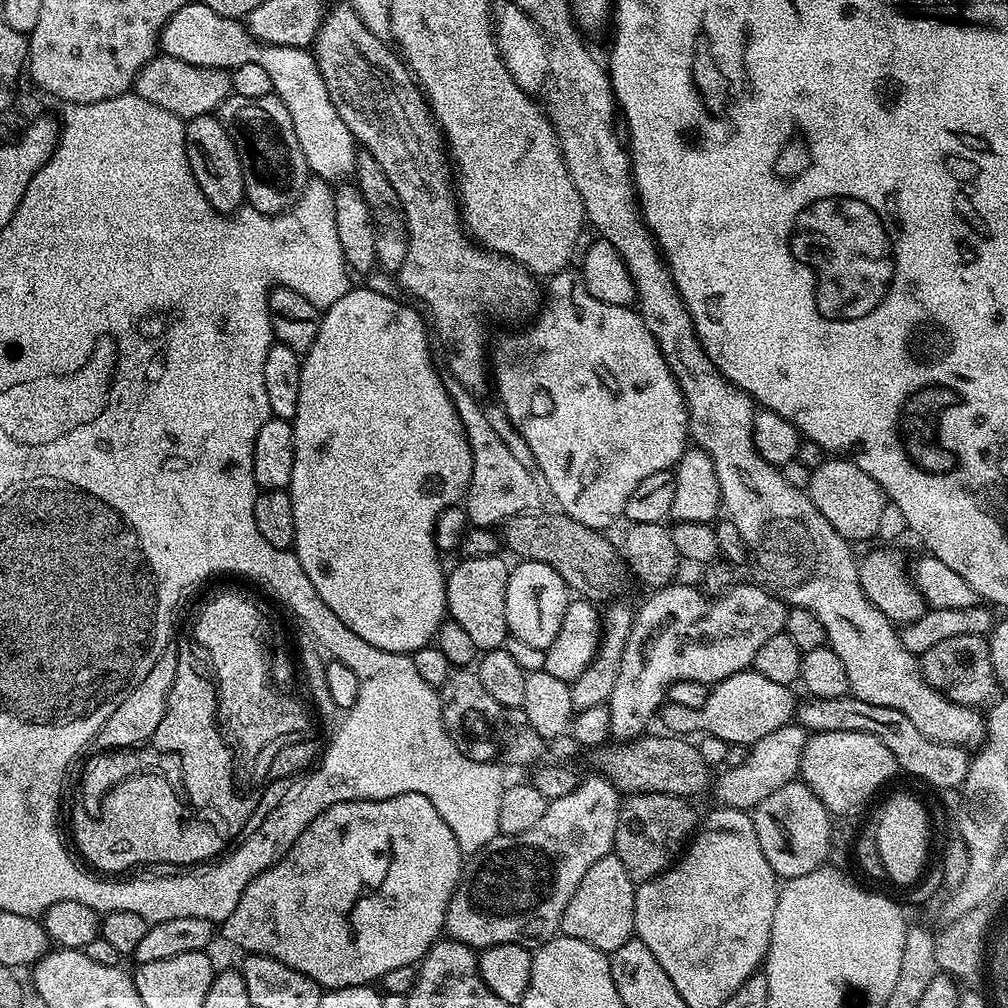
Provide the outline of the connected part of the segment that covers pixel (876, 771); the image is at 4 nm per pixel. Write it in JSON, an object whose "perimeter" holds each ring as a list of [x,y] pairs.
{"perimeter":[[[834,730],[814,732],[809,735],[802,750],[799,779],[826,806],[829,814],[852,812],[864,804],[892,775],[897,775],[898,765],[894,754],[870,734]]]}

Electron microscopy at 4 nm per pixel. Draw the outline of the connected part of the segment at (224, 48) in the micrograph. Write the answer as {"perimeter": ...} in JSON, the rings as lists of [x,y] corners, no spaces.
{"perimeter":[[[203,2],[184,3],[170,22],[160,31],[159,51],[170,58],[178,58],[178,62],[190,62],[190,66],[203,68],[223,68],[231,70],[246,62],[258,62],[258,66],[270,74],[273,93],[286,106],[290,118],[294,122],[294,135],[298,137],[298,146],[302,149],[302,158],[306,162],[309,173],[325,182],[344,182],[355,173],[355,154],[358,147],[356,139],[350,134],[346,122],[342,122],[342,114],[334,110],[334,102],[330,102],[330,90],[326,90],[326,82],[322,82],[322,74],[316,65],[316,57],[308,48],[294,46],[274,46],[256,40],[250,34],[247,23],[230,16],[219,16],[210,6]]]}

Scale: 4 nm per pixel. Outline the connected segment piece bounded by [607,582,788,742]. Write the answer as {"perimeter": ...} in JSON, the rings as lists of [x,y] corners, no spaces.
{"perimeter":[[[673,582],[666,588],[655,589],[651,593],[652,596],[645,602],[641,608],[637,607],[632,619],[632,629],[630,630],[630,638],[626,638],[626,650],[622,652],[622,666],[618,670],[618,679],[614,686],[614,694],[610,694],[608,699],[608,709],[610,710],[610,730],[612,731],[611,739],[616,742],[631,742],[637,736],[645,735],[649,731],[648,723],[652,719],[657,719],[658,713],[661,711],[662,705],[665,703],[668,687],[674,682],[702,682],[709,686],[716,685],[720,680],[730,678],[731,675],[743,672],[745,669],[751,669],[756,663],[756,655],[758,650],[762,650],[762,646],[766,642],[770,642],[770,638],[774,638],[779,632],[784,630],[784,623],[788,617],[788,608],[783,600],[773,596],[767,588],[761,588],[759,583],[752,584],[733,583],[732,587],[721,596],[709,598],[699,587],[691,588],[688,584],[680,584],[681,582]]]}

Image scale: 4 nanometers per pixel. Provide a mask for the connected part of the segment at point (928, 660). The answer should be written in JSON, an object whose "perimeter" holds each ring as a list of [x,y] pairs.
{"perimeter":[[[958,634],[958,638],[946,638],[943,642],[930,646],[930,650],[919,653],[918,659],[928,685],[937,688],[956,704],[965,704],[971,708],[984,706],[993,699],[997,691],[994,666],[990,662],[990,646],[983,636]]]}

